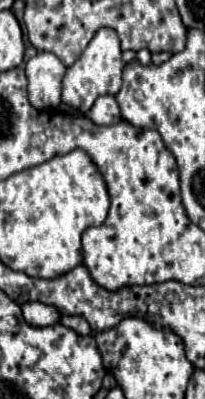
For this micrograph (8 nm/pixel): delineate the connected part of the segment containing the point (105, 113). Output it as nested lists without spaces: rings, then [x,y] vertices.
[[[100,95],[94,101],[94,105],[90,107],[90,111],[86,113],[86,117],[98,125],[114,125],[122,119],[120,107],[118,107],[114,95]]]

